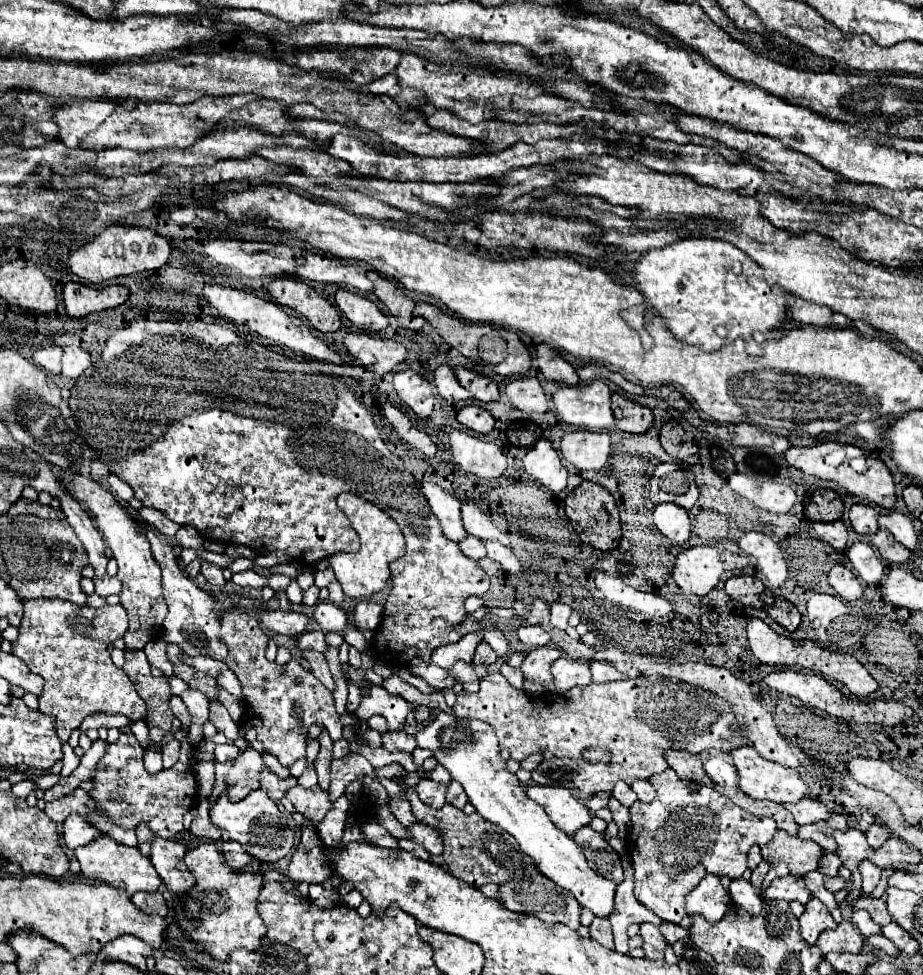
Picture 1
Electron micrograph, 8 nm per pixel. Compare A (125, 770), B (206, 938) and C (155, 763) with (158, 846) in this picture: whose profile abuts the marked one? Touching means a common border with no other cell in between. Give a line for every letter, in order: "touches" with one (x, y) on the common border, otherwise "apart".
A: touches (163, 837)
B: touches (191, 874)
C: apart

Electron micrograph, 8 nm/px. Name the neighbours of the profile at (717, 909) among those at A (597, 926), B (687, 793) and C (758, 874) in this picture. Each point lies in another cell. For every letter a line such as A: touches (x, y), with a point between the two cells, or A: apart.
A: apart
B: touches (695, 887)
C: apart

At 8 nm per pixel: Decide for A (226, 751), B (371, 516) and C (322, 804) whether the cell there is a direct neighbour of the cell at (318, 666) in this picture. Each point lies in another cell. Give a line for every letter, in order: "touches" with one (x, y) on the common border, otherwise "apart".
A: apart
B: apart
C: apart

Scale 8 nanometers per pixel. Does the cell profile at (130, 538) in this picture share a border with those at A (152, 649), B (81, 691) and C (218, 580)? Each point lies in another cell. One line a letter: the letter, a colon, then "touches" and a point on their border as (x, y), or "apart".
A: touches (149, 641)
B: touches (127, 618)
C: apart

